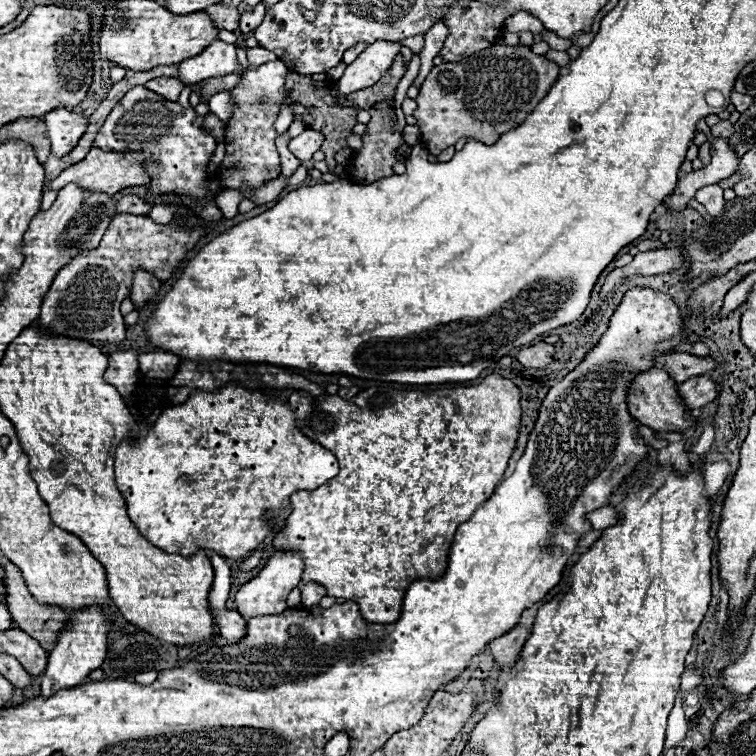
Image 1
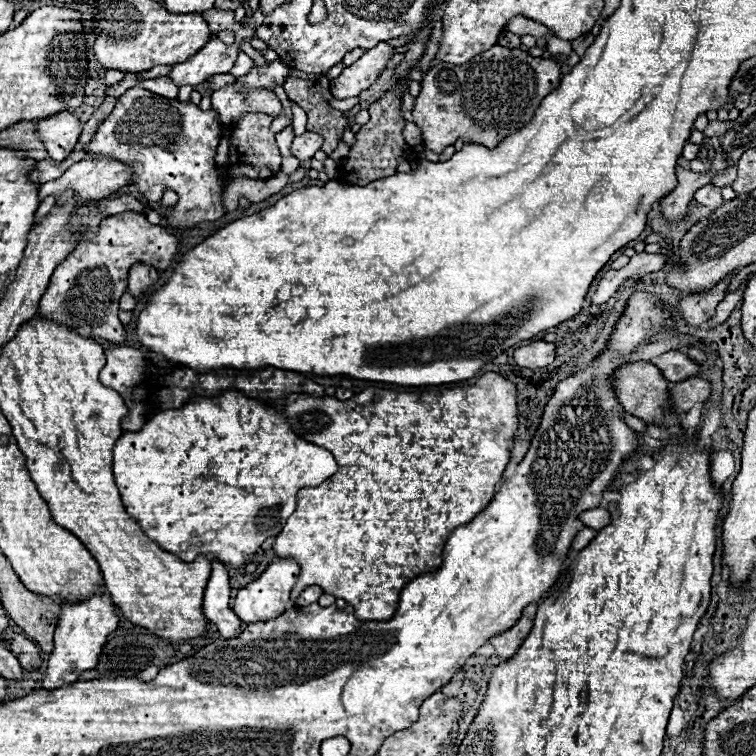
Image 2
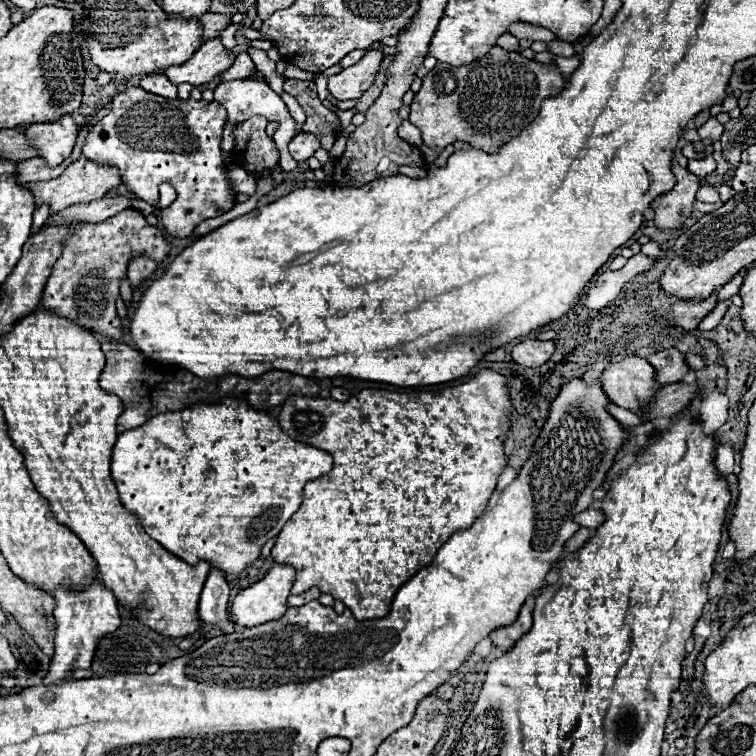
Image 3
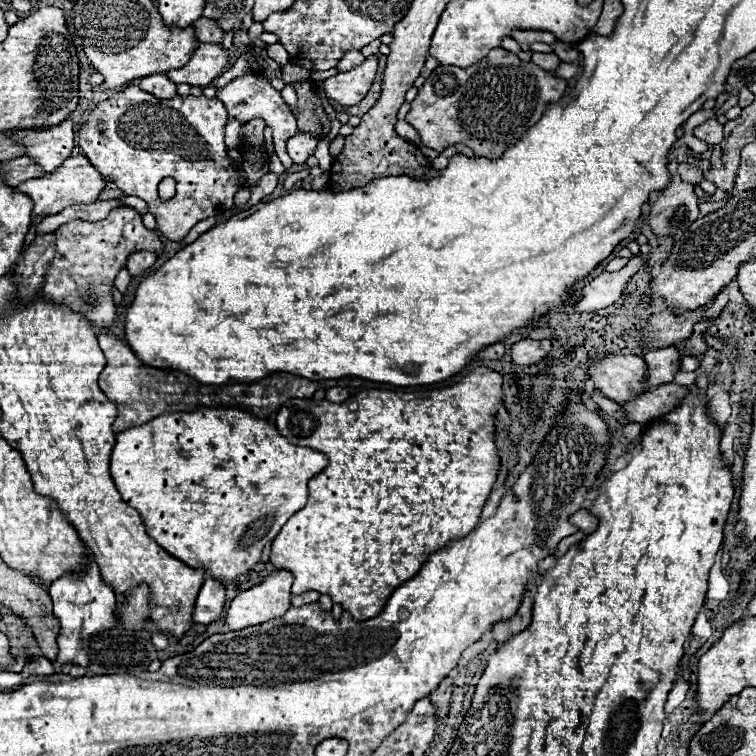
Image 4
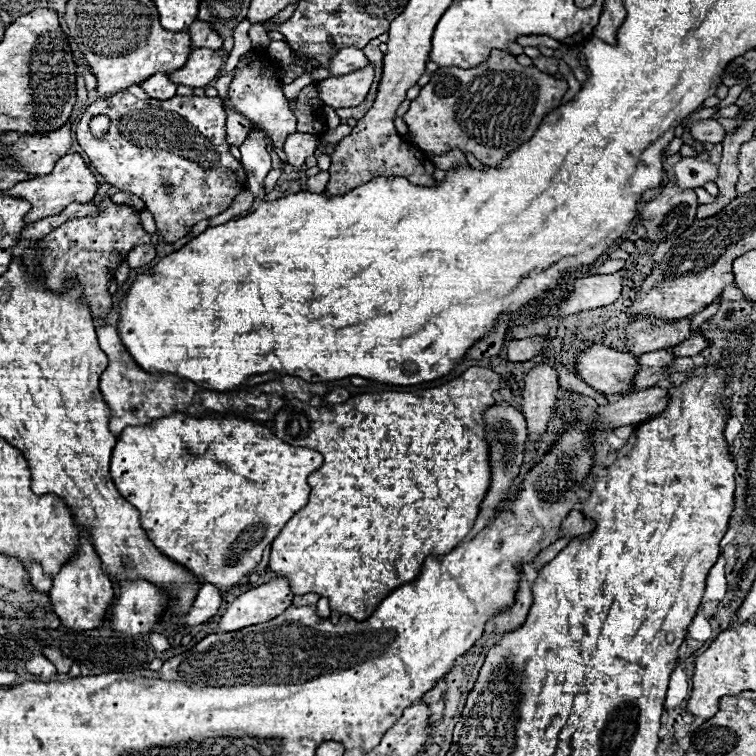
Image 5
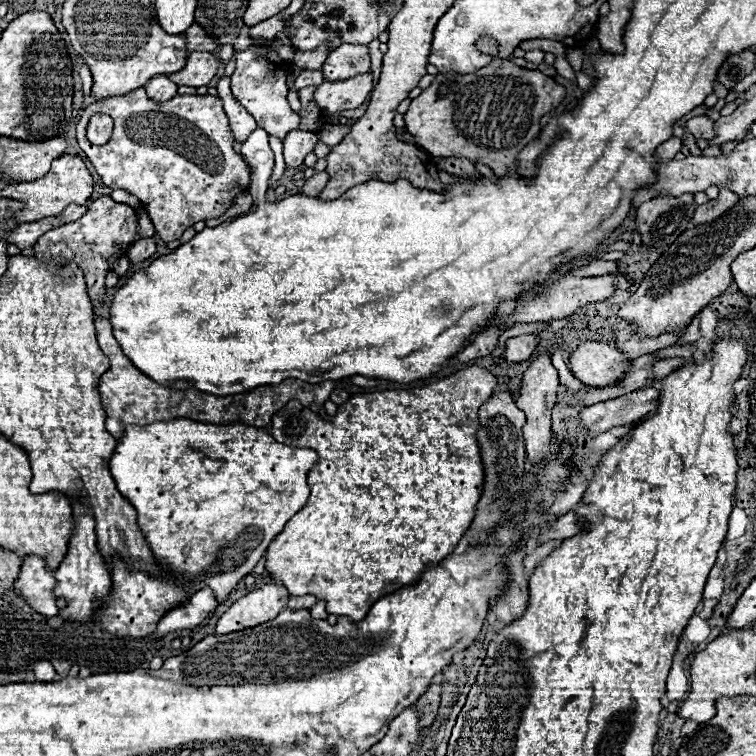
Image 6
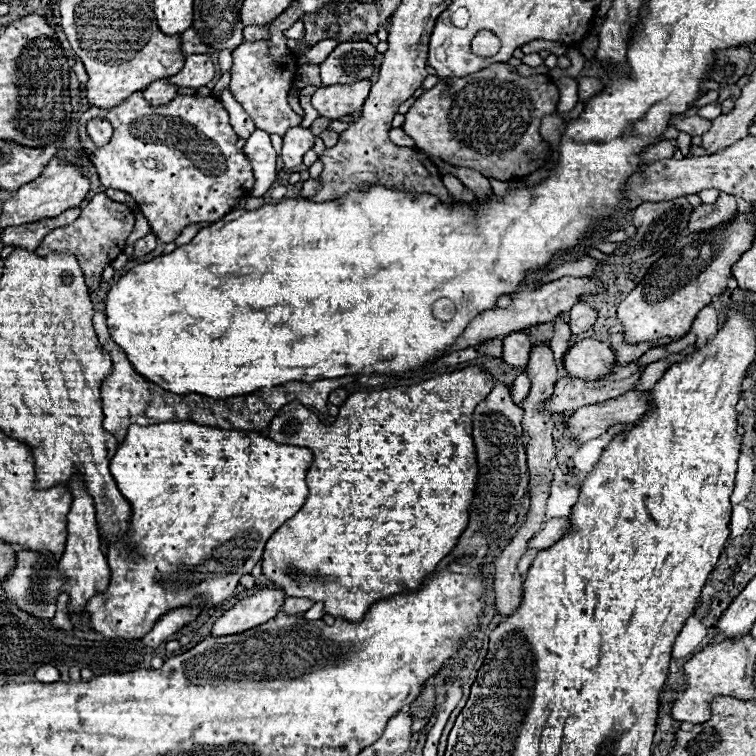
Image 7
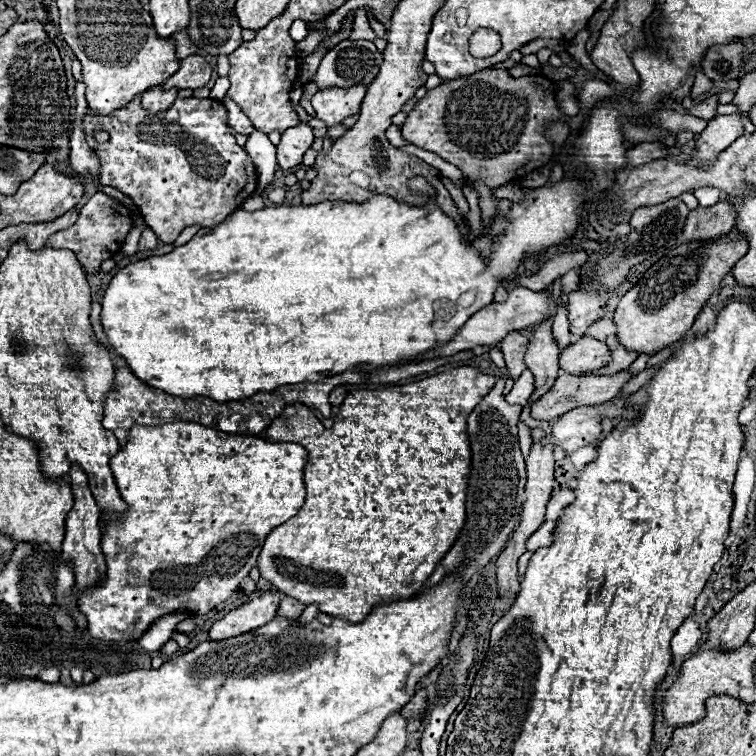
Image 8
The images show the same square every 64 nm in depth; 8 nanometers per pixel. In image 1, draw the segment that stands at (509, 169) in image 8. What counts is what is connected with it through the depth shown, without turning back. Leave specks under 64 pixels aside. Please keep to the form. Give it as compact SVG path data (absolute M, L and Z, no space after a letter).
M492 46L470 54L460 62L444 62L432 68L416 98L418 108L414 116L422 132L422 142L430 154L438 156L458 138L476 138L494 144L498 136L516 128L548 94L560 66L552 60L540 58L530 46Z

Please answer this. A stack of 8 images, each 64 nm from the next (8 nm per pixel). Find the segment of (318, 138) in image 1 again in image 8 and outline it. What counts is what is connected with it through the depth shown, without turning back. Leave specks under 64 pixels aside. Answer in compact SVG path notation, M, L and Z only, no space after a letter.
M304 122L282 132L282 140L280 140L278 152L276 152L278 166L282 170L290 170L290 168L296 168L298 164L302 164L302 156L312 146L312 142L314 142L312 128Z

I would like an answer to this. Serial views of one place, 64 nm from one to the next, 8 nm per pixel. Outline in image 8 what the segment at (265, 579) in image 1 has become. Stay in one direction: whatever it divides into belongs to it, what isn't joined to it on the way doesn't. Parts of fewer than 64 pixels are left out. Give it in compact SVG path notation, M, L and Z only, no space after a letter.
M264 592L236 610L230 610L222 620L216 620L210 628L210 640L234 638L270 622L280 606L280 592Z

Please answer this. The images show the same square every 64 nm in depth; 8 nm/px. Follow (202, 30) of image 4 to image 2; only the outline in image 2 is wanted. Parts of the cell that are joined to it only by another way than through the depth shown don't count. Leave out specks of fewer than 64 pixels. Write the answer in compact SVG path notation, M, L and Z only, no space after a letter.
M210 8L202 16L206 18L212 34L218 34L222 30L238 30L240 28L240 22L236 22L234 12L224 12L224 10L218 10L218 8Z

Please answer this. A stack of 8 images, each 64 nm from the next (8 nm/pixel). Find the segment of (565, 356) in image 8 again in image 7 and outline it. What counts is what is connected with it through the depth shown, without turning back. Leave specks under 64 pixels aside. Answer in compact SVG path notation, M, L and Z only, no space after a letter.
M586 338L574 344L564 356L564 370L572 378L582 380L598 380L602 376L614 374L616 368L616 354L610 344Z

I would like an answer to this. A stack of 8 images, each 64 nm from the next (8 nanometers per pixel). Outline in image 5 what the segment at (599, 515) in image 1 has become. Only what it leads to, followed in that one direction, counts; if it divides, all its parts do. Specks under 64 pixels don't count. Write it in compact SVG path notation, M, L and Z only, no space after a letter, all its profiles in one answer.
M572 510L566 516L566 520L562 524L562 530L564 530L564 536L580 536L580 534L586 534L586 532L592 532L594 530L594 520L586 518L578 510Z

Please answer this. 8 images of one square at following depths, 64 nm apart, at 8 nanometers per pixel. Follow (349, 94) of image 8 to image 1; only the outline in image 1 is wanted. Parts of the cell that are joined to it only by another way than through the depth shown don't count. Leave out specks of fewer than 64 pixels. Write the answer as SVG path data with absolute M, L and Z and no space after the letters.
M376 40L370 44L352 64L348 64L344 76L338 80L338 90L342 94L350 94L374 86L384 76L384 72L390 70L400 48L400 42L390 40Z

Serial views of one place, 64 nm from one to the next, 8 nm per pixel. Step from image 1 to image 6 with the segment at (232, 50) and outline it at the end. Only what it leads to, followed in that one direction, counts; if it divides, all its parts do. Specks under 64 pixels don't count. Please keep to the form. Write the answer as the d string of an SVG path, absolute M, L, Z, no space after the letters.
M190 52L186 66L168 78L178 86L206 86L218 72L220 60L212 52Z

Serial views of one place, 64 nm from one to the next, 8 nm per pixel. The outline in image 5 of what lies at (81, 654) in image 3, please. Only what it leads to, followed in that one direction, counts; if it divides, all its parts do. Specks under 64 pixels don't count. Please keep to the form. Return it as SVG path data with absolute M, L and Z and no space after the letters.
M86 534L80 536L80 550L68 562L54 578L52 578L52 590L50 590L50 602L54 604L54 612L60 618L60 622L74 630L74 632L84 632L84 630L96 630L98 626L106 624L106 616L110 612L114 600L114 586L110 578L102 572L98 554L94 552L90 540Z

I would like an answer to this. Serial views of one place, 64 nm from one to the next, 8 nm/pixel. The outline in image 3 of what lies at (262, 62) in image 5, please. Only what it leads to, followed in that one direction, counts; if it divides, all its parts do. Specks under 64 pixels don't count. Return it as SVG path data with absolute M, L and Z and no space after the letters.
M244 78L244 80L232 80L232 82L224 82L224 84L218 84L218 88L214 90L214 102L218 102L226 112L228 112L228 122L230 124L238 124L242 120L248 120L250 116L254 114L260 114L260 116L266 116L270 122L278 122L278 130L274 132L274 142L280 150L280 168L284 172L292 172L296 170L298 162L288 154L288 144L290 140L296 136L296 130L294 130L294 120L286 108L286 104L282 102L282 98L270 90L270 86L266 82L258 82L258 80L250 80L250 78Z

